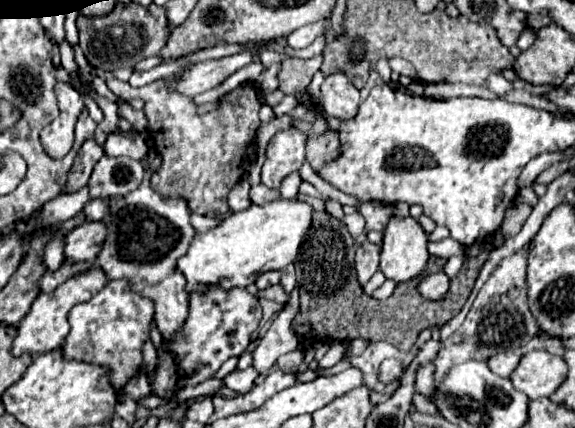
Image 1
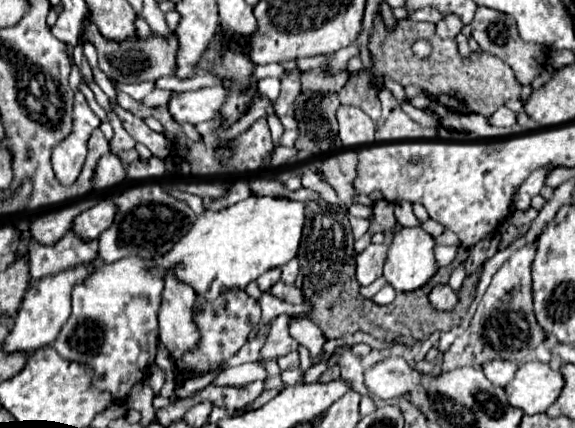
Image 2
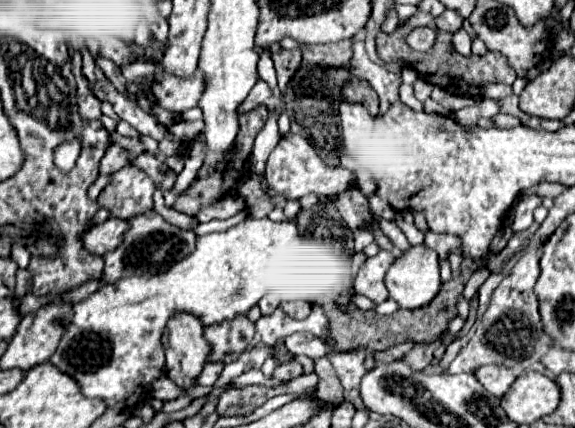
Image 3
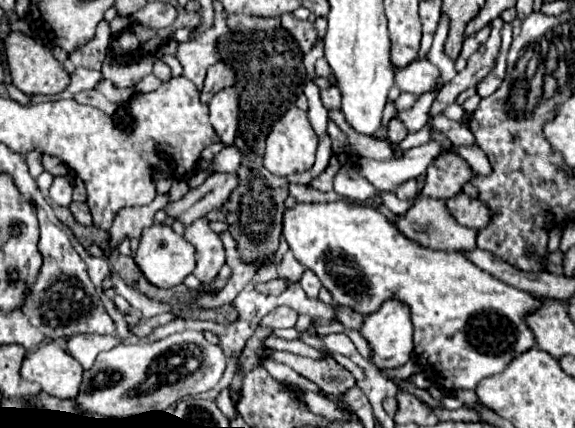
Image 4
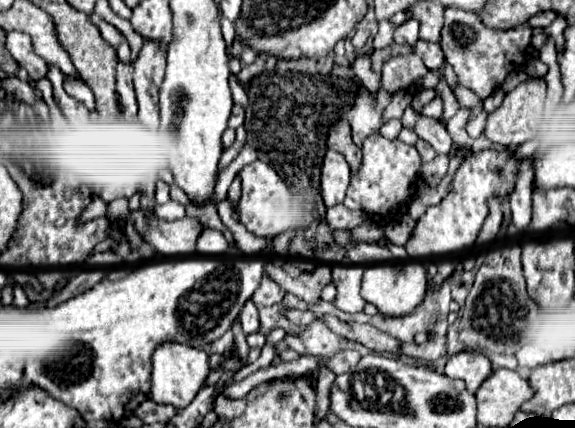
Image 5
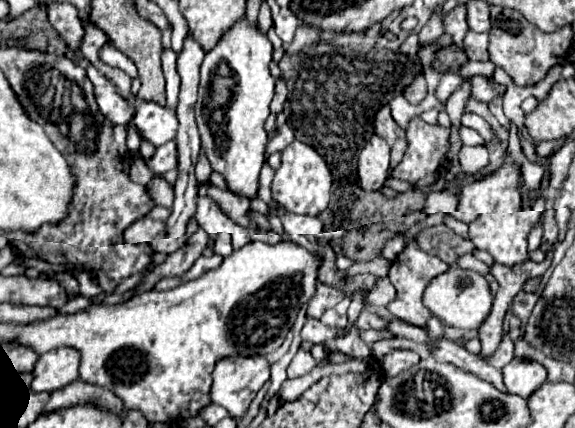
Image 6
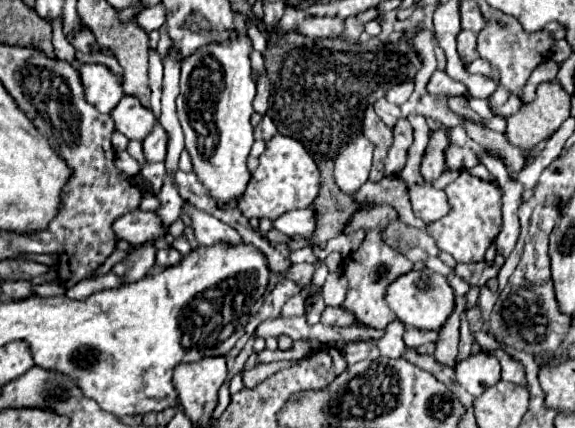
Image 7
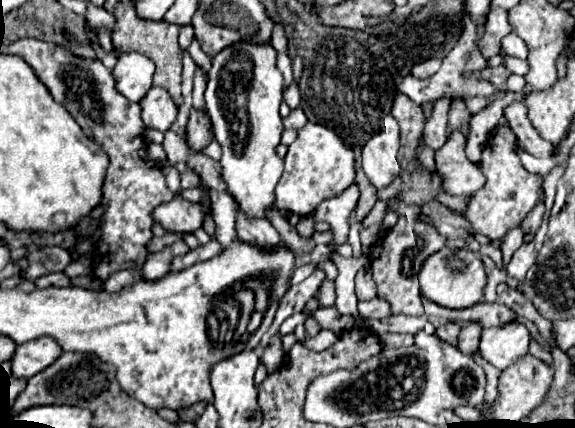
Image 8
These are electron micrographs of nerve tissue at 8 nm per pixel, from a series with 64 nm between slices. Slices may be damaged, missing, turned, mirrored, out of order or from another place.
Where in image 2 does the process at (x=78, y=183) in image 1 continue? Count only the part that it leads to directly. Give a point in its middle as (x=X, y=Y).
(x=111, y=170)

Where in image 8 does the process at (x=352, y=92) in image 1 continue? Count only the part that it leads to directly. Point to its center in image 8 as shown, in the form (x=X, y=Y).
(x=382, y=161)

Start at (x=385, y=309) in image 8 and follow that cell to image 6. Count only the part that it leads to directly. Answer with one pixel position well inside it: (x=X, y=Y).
(x=367, y=320)

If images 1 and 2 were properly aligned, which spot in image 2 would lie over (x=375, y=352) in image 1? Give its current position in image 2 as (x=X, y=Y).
(x=376, y=356)

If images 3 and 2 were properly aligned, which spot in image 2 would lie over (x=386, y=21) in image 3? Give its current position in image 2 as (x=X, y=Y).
(x=387, y=30)

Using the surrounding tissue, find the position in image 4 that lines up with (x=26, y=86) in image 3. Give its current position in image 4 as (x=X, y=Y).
(x=557, y=66)

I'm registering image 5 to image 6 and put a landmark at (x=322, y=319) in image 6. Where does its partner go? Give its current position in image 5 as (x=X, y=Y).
(x=262, y=314)

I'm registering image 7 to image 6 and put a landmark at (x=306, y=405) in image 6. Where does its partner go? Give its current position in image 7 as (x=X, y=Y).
(x=263, y=399)

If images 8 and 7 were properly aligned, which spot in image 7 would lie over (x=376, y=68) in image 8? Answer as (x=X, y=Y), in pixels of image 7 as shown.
(x=348, y=94)

